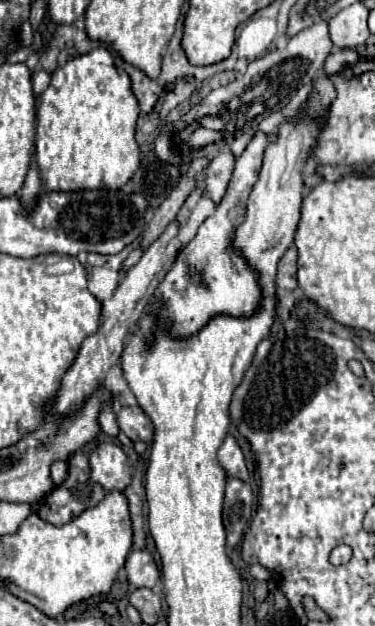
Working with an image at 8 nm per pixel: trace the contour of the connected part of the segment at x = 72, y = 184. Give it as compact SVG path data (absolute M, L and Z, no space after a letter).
M94 49L58 67L50 87L40 95L36 113L36 163L46 191L122 189L140 167L134 139L138 113L130 79L116 69L108 49Z

